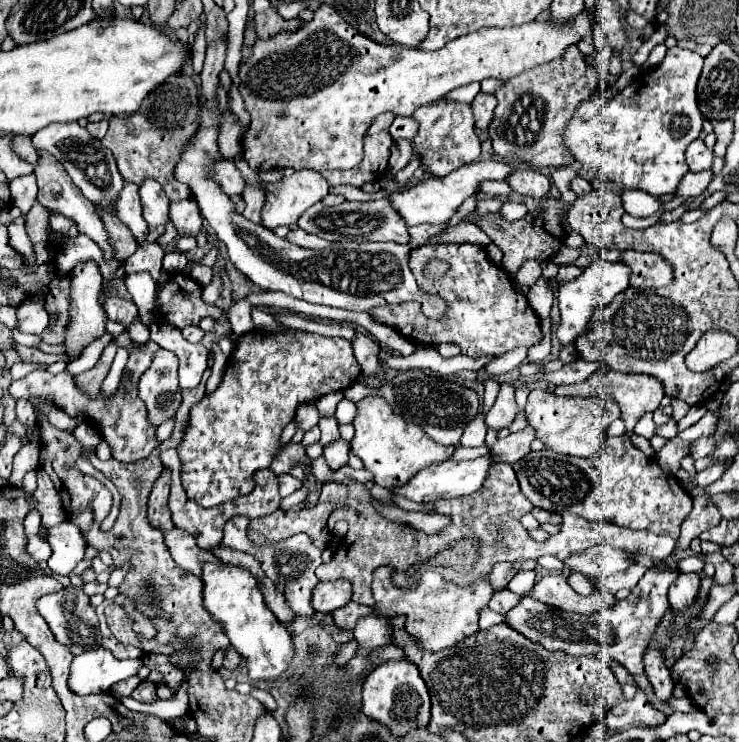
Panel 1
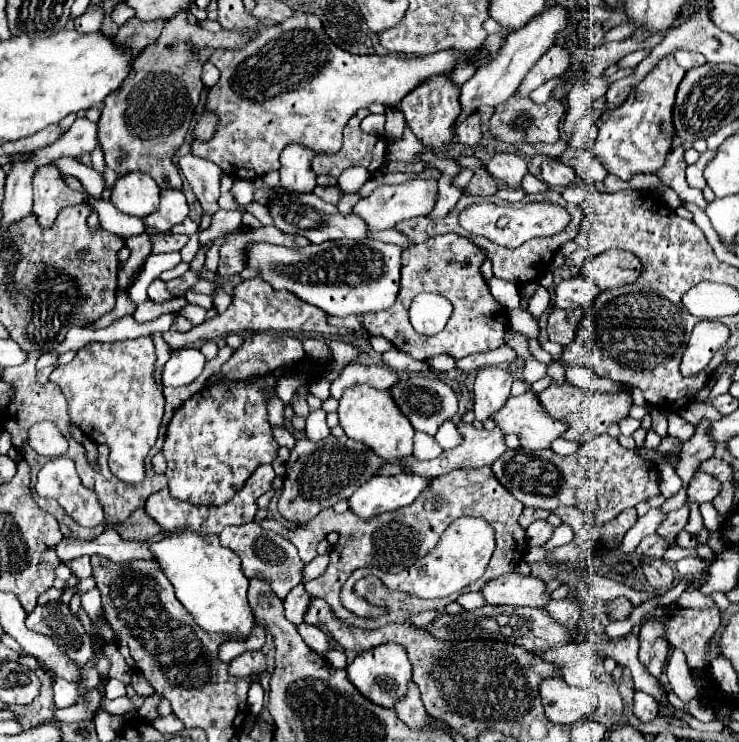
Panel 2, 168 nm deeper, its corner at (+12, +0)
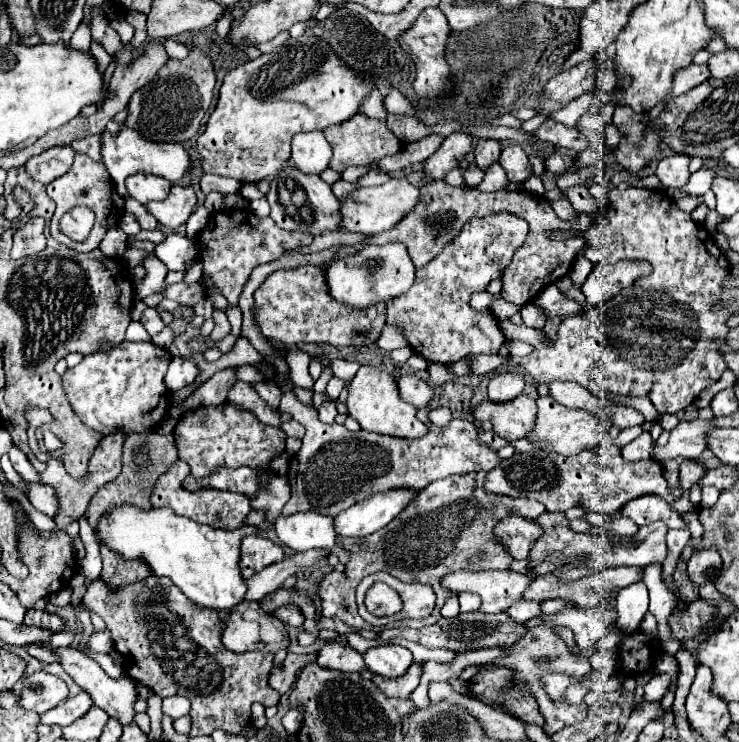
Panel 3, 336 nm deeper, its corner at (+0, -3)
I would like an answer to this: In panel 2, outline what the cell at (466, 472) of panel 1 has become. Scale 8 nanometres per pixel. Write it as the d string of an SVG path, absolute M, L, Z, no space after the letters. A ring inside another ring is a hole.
M392 475L372 477L368 483L358 487L348 499L348 509L360 519L370 519L386 511L396 511L410 505L430 479L420 475Z

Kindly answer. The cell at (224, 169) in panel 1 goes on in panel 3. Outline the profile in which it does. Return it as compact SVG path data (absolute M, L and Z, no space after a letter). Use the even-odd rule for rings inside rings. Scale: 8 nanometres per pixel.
M120 128L118 136L112 136L108 130L102 134L102 156L104 164L116 184L116 190L120 196L124 196L124 180L126 176L134 172L150 172L168 178L172 184L178 182L184 174L190 172L190 154L184 150L182 144L156 144L144 140L136 130L130 128Z

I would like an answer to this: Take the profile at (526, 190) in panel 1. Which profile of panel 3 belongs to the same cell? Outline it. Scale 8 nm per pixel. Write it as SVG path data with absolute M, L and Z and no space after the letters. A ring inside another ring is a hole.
M514 144L502 150L500 166L506 170L506 176L510 182L526 182L534 174L530 158L520 144Z

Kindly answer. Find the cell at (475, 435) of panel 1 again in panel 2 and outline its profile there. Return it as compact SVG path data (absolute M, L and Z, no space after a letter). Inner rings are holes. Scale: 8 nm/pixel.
M444 421L444 425L440 425L440 431L434 435L434 439L442 445L442 449L450 449L450 447L456 447L460 445L462 437L460 433L456 431L456 425L452 421Z

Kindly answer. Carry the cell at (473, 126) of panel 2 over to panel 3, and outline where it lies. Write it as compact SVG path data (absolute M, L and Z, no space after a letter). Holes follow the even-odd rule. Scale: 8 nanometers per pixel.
M480 138L474 146L474 156L476 156L476 164L482 170L490 168L500 158L500 142L492 138Z

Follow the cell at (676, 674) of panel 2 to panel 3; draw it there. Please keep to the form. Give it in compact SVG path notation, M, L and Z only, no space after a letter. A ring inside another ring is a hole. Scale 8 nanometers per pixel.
M656 564L644 570L642 582L648 586L648 592L650 592L650 614L654 614L658 620L658 630L660 630L660 638L664 640L664 650L668 654L676 654L682 648L682 644L676 640L670 640L668 616L678 606L678 596L664 584L662 568L656 568Z

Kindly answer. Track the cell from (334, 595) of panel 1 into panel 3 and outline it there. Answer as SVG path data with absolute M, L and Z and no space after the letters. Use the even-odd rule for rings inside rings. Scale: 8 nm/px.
M286 604L282 608L278 608L276 612L276 618L280 618L282 622L290 624L290 626L302 626L304 624L304 616L302 616L302 610L296 606L296 604Z

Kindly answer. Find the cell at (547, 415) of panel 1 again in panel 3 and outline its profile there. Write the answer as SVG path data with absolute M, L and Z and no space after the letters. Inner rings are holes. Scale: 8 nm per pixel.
M520 394L518 398L510 402L502 402L502 404L482 402L474 410L474 418L480 422L490 420L492 430L498 436L506 438L508 442L512 442L512 440L520 440L528 436L534 430L536 410L538 410L536 400L526 394Z

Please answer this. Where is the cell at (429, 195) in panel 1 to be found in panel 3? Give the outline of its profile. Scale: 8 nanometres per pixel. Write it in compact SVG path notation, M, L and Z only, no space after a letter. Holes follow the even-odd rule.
M392 178L390 182L374 188L360 188L352 196L340 202L340 212L344 216L342 228L362 234L382 234L394 228L402 218L408 216L418 206L418 188L408 184L404 178Z

